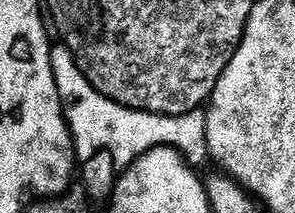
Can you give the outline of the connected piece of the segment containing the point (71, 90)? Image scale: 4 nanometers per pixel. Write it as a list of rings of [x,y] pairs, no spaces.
[[[63,45],[51,50],[51,69],[55,85],[59,89],[61,107],[65,111],[65,122],[73,136],[73,150],[78,160],[95,157],[100,151],[109,151],[117,169],[133,163],[144,151],[152,147],[174,147],[185,157],[186,163],[198,165],[209,159],[205,140],[205,111],[188,111],[186,115],[156,115],[150,111],[136,111],[103,97],[79,69],[71,49]]]

